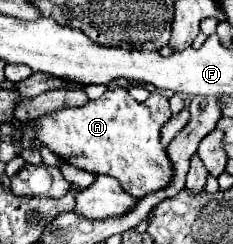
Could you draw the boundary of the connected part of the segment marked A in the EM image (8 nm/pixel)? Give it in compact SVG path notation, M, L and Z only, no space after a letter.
M114 89L106 91L100 99L88 101L84 107L66 107L62 111L56 111L52 115L40 117L36 121L38 135L34 141L34 147L38 149L40 143L48 145L56 155L60 155L66 163L100 175L110 175L120 181L122 189L136 199L146 197L148 193L156 193L160 189L166 189L172 181L172 161L166 153L166 147L160 143L160 129L162 125L172 117L168 99L154 93L144 103L138 103L132 99L132 95L126 89Z

